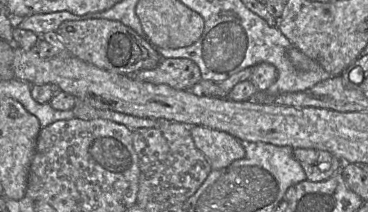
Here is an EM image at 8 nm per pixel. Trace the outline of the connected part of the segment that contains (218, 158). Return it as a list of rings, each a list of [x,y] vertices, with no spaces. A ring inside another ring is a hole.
[[[192,126],[195,147],[205,156],[212,170],[228,167],[245,156],[242,143],[230,134],[202,126]]]

